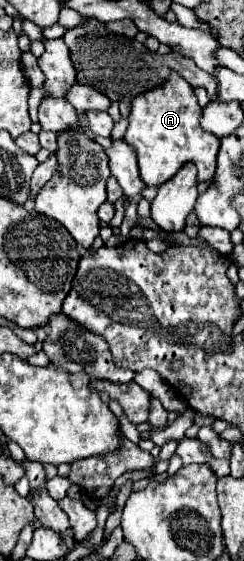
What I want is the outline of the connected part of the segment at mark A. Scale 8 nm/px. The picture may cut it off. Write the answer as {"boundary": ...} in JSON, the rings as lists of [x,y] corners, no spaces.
{"boundary":[[[170,72],[168,80],[154,90],[138,94],[132,100],[130,110],[130,124],[126,130],[124,140],[134,148],[138,156],[140,178],[148,186],[160,186],[168,178],[176,174],[176,170],[186,164],[194,162],[198,168],[198,180],[210,182],[216,170],[216,154],[220,140],[214,134],[208,134],[200,126],[200,104],[192,92],[192,86],[186,84],[184,78]]]}

